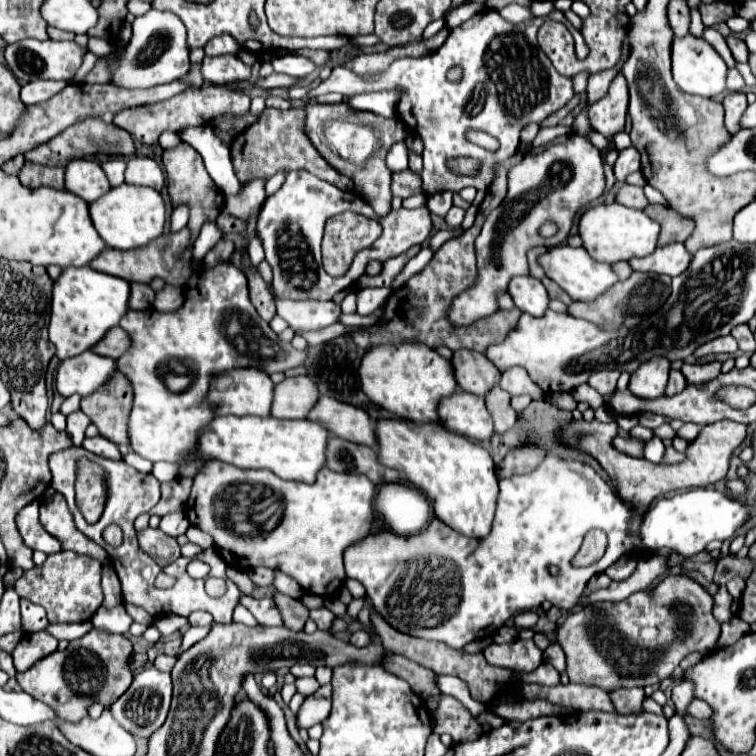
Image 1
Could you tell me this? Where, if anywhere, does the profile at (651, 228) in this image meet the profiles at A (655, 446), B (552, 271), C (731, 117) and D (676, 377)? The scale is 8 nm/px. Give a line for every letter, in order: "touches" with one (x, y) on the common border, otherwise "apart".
A: apart
B: touches (595, 259)
C: apart
D: apart

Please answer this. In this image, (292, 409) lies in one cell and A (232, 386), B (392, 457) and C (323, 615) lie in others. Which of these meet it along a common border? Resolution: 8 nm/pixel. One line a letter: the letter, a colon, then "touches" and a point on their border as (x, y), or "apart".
A: touches (272, 399)
B: apart
C: apart

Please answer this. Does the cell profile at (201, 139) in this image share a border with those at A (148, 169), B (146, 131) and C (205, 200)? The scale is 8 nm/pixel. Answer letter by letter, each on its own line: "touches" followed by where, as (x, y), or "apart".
A: apart
B: touches (194, 125)
C: touches (205, 166)

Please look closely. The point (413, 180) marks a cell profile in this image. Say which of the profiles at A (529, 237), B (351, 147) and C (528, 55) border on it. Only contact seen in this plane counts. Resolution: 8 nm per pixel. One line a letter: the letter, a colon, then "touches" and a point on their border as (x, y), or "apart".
A: apart
B: touches (390, 184)
C: touches (421, 182)

